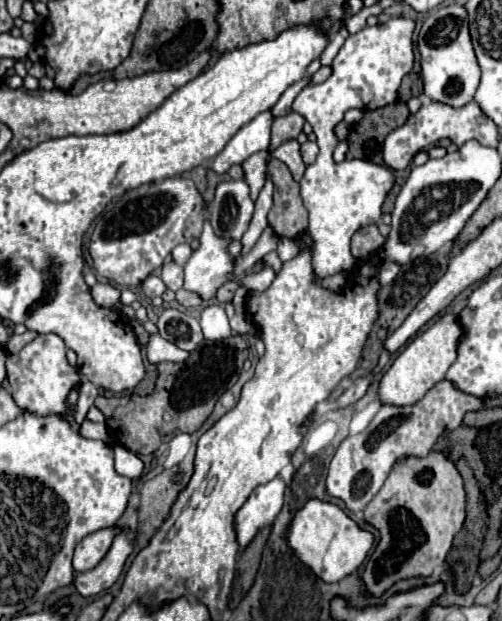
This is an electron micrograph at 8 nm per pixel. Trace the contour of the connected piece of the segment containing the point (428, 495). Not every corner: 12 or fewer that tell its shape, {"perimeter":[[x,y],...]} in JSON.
{"perimeter":[[449,450],[395,464],[365,508],[381,596],[429,576],[463,528]]}

